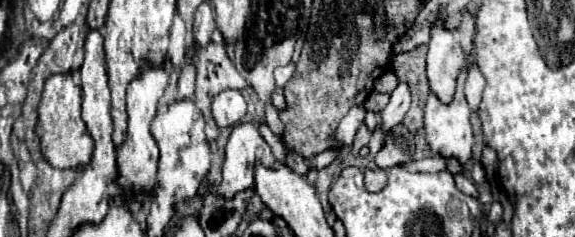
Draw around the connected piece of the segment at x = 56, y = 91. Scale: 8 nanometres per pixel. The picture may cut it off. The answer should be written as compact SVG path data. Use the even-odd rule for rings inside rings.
M73 73L51 75L45 81L43 97L39 103L37 133L41 137L41 151L53 167L59 167L59 169L83 167L91 161L93 137L89 135L89 131L81 119L81 87L75 85Z

